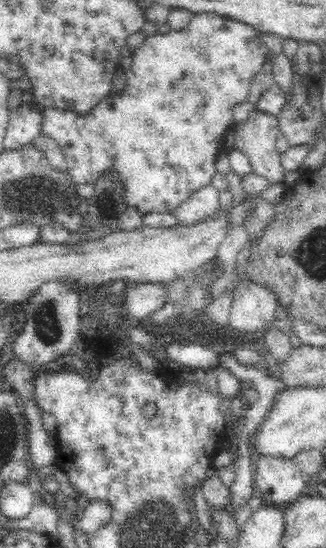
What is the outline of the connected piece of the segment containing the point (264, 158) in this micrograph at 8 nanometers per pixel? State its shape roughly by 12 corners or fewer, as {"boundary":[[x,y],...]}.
{"boundary":[[255,109],[234,127],[232,148],[254,176],[281,181],[280,136],[273,114]]}

